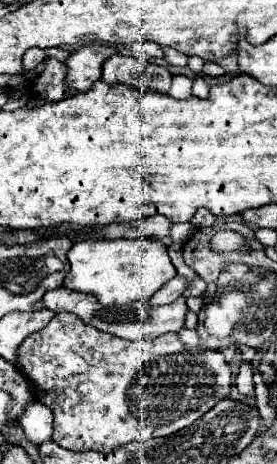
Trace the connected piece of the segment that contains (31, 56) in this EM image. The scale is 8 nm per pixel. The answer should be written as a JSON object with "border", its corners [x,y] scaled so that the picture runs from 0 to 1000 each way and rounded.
{"border":[[[101,106],[101,110],[87,114],[87,123],[79,123],[79,131],[87,131],[87,149],[94,149],[94,153],[123,149],[159,123],[166,123],[166,119],[159,119],[152,106]]]}

